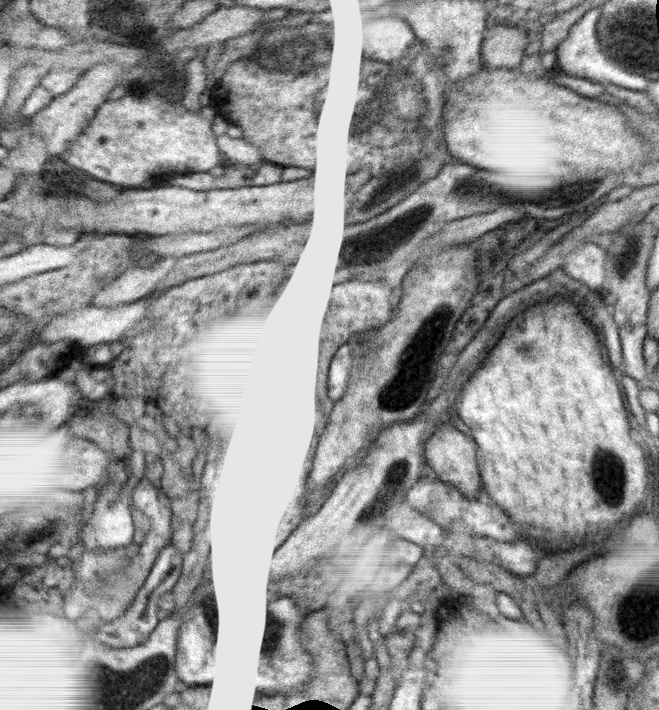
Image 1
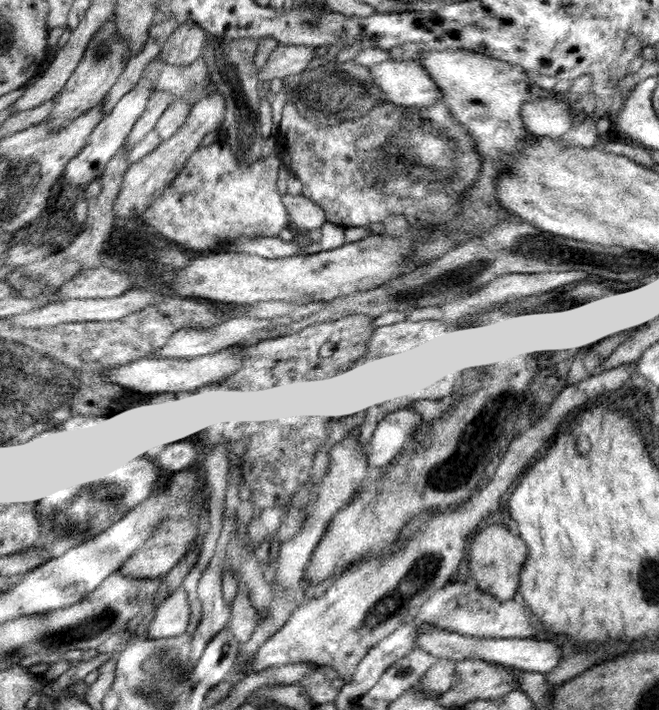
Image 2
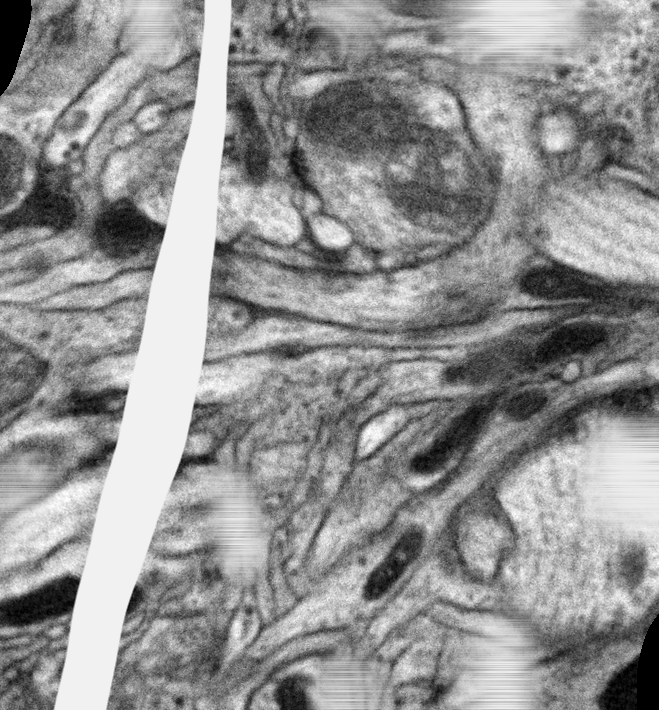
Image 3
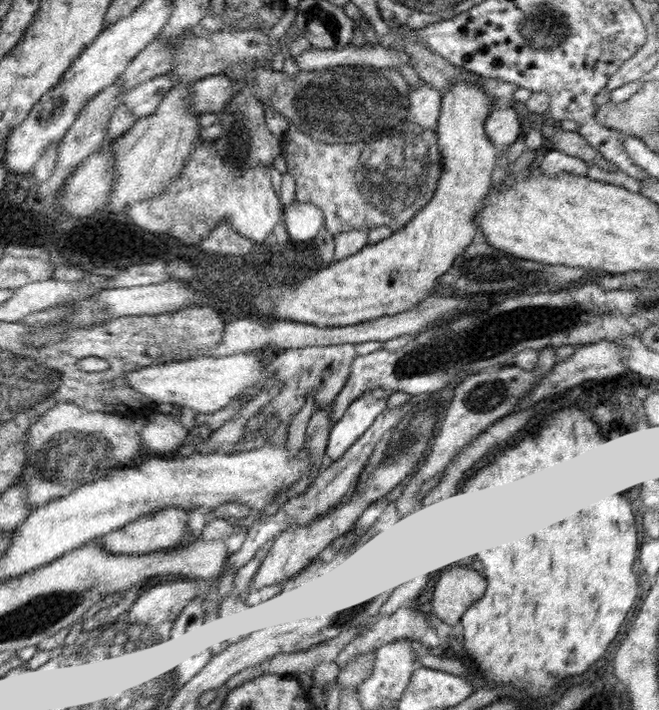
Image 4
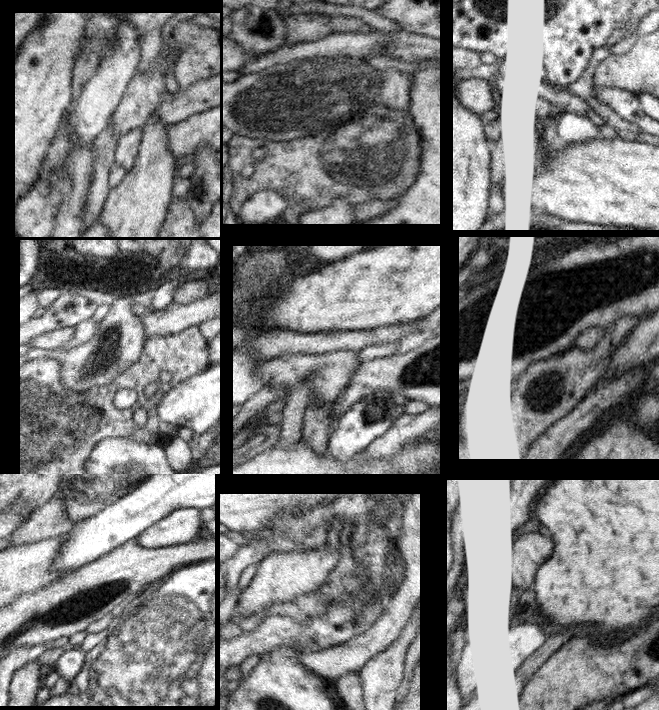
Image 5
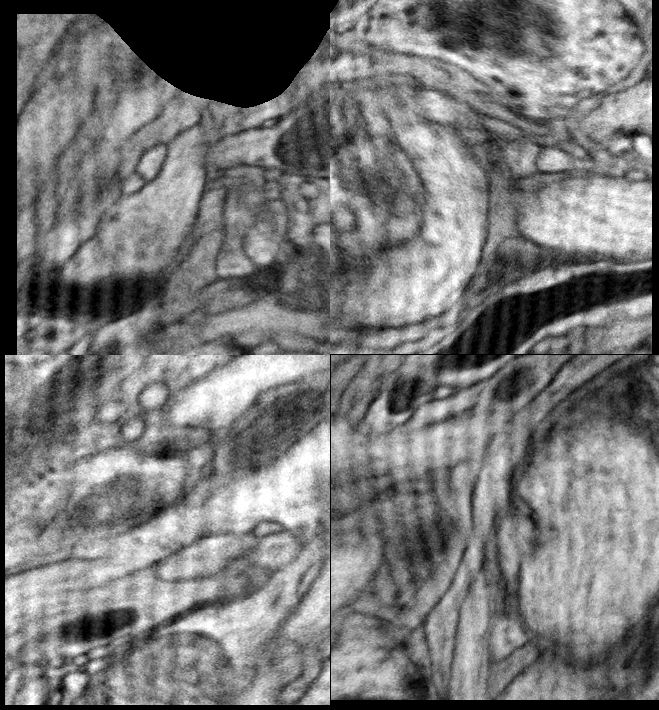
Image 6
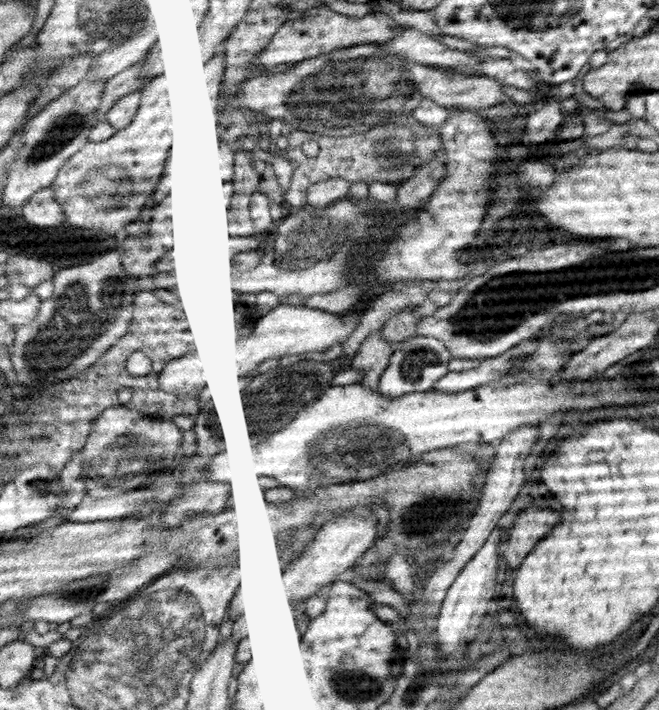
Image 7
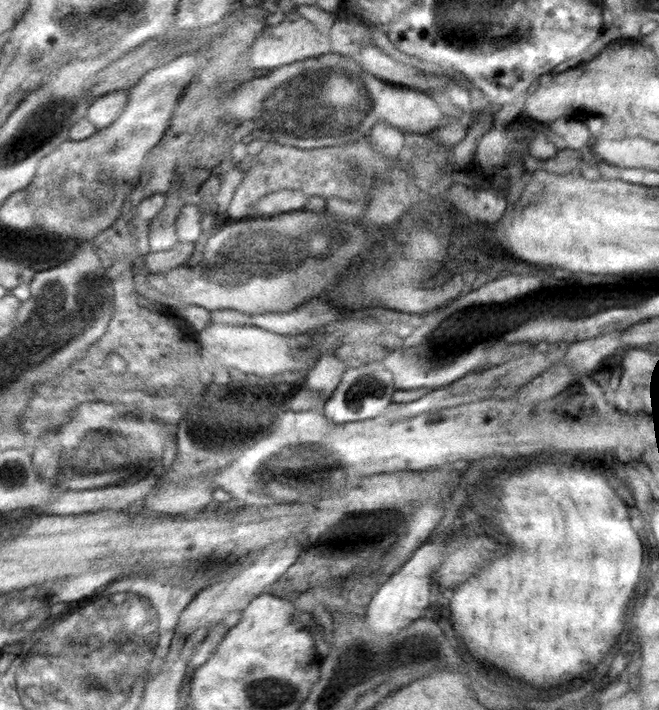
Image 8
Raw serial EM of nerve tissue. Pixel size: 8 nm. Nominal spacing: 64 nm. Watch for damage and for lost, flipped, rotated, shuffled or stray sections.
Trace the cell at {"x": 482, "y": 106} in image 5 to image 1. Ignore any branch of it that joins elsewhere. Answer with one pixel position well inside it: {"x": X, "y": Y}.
{"x": 503, "y": 47}

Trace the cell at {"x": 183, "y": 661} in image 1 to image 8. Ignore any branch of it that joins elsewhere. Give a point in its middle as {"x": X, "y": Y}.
{"x": 263, "y": 674}

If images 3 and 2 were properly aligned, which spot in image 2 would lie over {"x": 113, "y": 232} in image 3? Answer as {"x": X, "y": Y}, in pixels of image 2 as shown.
{"x": 121, "y": 249}

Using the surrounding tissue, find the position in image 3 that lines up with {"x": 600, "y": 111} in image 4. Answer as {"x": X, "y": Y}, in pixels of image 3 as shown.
{"x": 651, "y": 116}

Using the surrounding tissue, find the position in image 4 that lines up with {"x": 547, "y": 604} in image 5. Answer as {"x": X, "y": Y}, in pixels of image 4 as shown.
{"x": 467, "y": 660}

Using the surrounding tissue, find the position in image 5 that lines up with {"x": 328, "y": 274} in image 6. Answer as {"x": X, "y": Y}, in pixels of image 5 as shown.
{"x": 266, "y": 261}

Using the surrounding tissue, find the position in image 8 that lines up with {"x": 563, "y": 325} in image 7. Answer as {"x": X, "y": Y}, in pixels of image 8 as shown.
{"x": 509, "y": 357}

